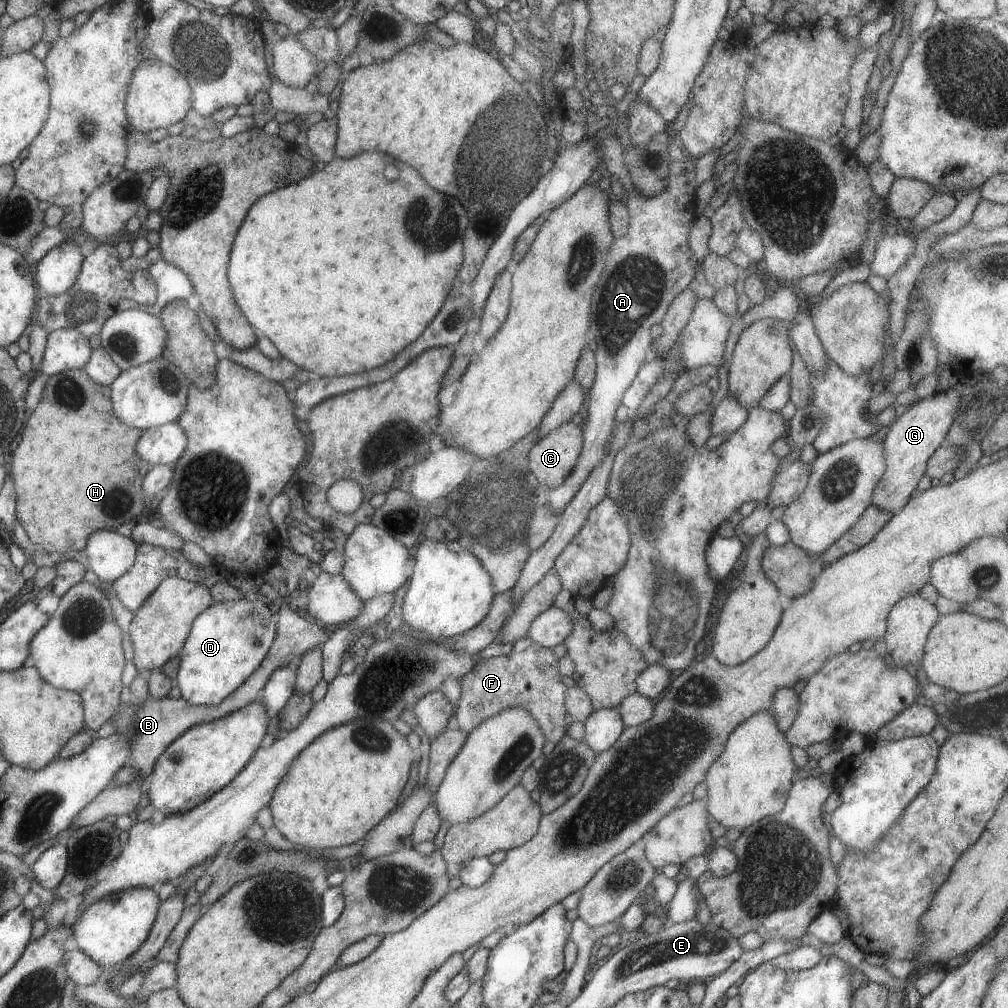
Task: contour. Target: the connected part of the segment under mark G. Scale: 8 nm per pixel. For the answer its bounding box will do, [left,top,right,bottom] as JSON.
[871,389,960,514]

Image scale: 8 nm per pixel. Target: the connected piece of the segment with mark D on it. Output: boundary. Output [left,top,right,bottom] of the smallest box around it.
[175,595,276,706]

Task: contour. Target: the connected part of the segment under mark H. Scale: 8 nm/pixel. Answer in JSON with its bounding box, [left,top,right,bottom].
[10,368,152,554]

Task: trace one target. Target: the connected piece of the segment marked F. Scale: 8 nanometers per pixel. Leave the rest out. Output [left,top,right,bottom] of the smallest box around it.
[454,637,568,748]

